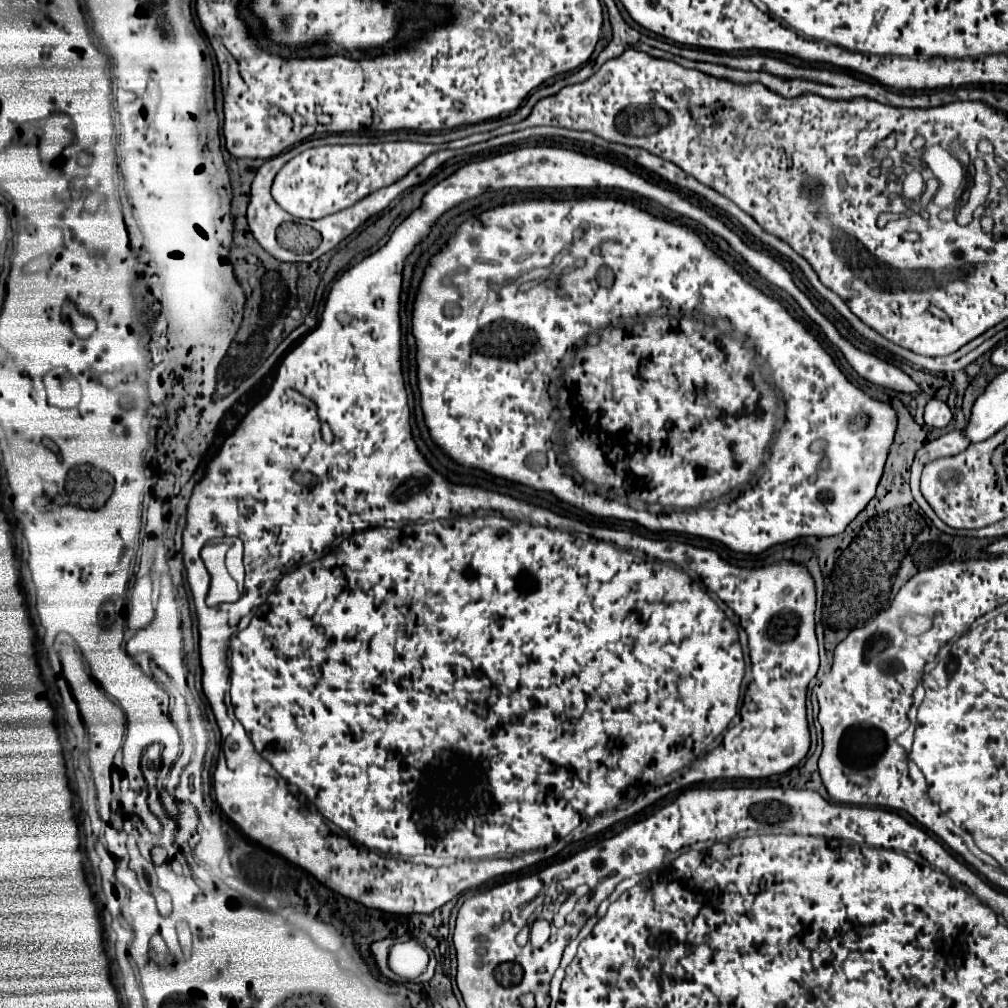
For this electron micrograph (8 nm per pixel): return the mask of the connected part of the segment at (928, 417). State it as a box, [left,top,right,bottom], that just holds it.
[925,400,951,428]

